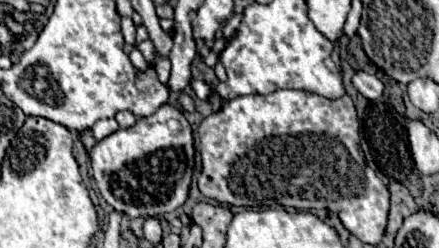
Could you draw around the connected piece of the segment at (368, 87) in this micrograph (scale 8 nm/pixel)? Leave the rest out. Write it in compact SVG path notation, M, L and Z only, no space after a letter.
M356 72L354 74L354 78L352 78L352 84L354 84L354 88L362 94L362 96L366 96L368 100L376 100L376 98L380 98L382 96L382 82L376 78L376 76L372 76L372 74L368 74L368 72Z

